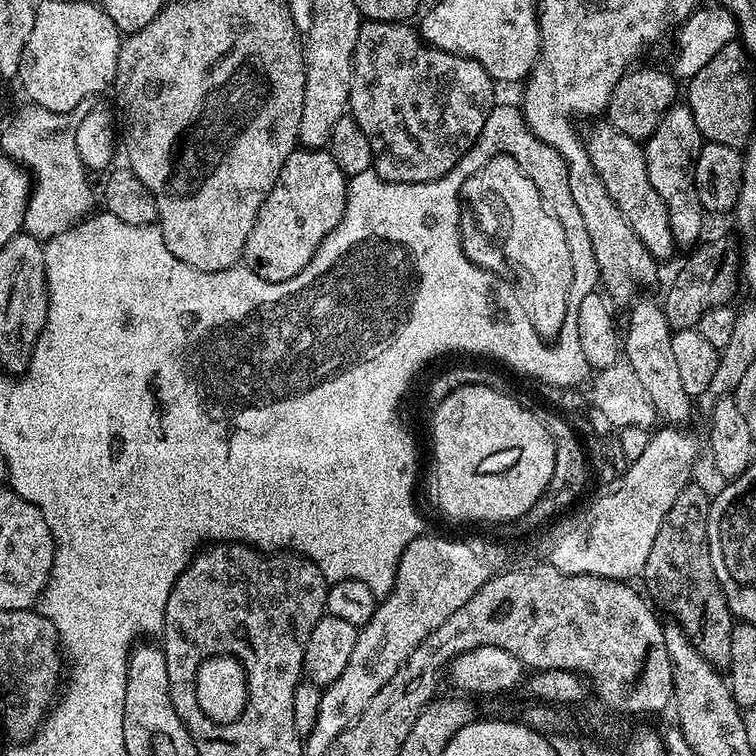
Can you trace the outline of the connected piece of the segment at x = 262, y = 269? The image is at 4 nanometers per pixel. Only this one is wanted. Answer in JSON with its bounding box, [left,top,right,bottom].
[243,147,349,282]

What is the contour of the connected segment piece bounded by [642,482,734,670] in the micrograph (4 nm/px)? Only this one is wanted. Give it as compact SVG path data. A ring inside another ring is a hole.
M689 482L682 494L674 498L674 506L666 510L662 530L658 530L650 558L646 558L644 563L642 581L648 587L647 595L672 615L669 617L688 635L694 650L698 650L698 654L702 654L702 658L706 658L713 667L724 670L730 662L734 617L714 574L714 562L710 562L708 515L712 509L712 496L696 483Z

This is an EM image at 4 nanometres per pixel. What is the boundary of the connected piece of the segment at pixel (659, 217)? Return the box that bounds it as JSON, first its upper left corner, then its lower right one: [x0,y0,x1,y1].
[586,122,678,262]

